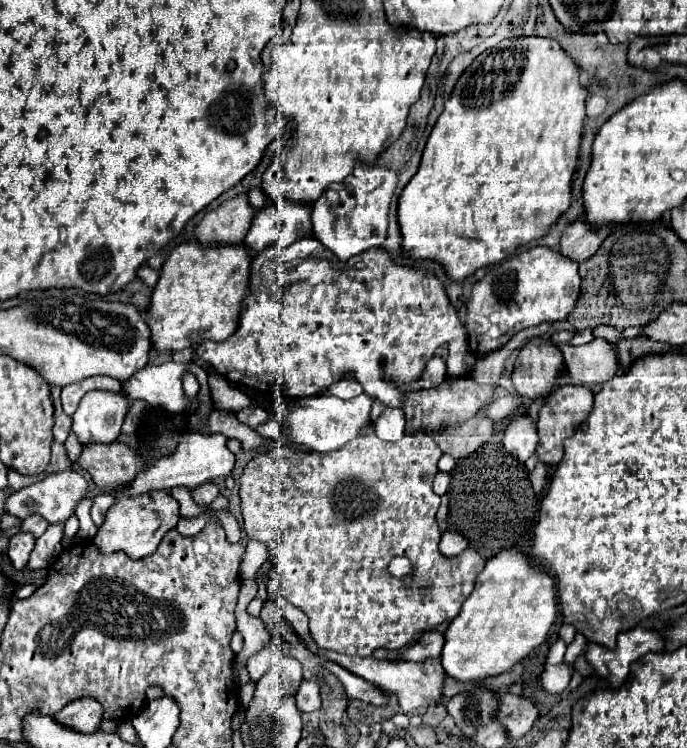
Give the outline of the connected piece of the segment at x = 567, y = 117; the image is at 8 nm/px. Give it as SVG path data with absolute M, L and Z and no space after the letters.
M519 36L519 38L505 38L495 48L479 54L473 64L461 74L457 80L449 100L445 102L445 110L437 118L437 124L433 126L429 140L423 150L423 158L419 164L419 172L411 178L411 182L405 186L401 198L399 198L399 226L403 236L403 250L411 258L429 258L437 260L445 266L447 274L453 280L463 280L471 276L477 268L497 264L505 258L509 258L519 246L541 238L549 232L551 224L569 208L571 204L571 182L577 168L577 154L581 146L581 132L585 126L585 102L589 98L587 86L581 84L581 68L573 62L569 54L559 46L553 38L541 38L541 36Z

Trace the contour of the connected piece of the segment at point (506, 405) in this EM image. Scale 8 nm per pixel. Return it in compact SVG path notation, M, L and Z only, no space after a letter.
M503 396L503 398L497 398L493 400L489 406L487 406L487 416L491 420L503 420L505 416L509 416L517 406L521 404L521 398L519 396Z

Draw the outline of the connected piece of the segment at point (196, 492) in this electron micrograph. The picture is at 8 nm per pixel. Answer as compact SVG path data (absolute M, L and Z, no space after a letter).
M207 482L203 486L195 486L191 488L191 498L199 504L199 506L209 506L215 498L219 496L219 488L213 482Z

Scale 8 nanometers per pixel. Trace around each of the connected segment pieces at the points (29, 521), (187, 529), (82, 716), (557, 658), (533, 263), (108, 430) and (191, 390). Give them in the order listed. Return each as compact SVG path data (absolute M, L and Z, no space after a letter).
M33 514L33 516L29 516L29 518L25 518L25 520L23 520L21 530L25 530L25 532L33 532L33 534L35 534L35 538L39 538L39 536L47 530L47 526L49 526L49 522L45 522L45 518L43 518L43 516Z
M201 514L201 516L197 516L197 518L181 520L181 522L177 524L177 530L179 530L183 536L195 536L205 524L207 524L207 516Z
M79 698L69 702L55 716L59 716L65 726L75 726L83 732L97 732L103 722L103 706L95 698Z
M561 638L551 646L549 650L549 656L547 656L547 662L549 664L561 664L563 662L563 656L565 656L565 650L567 650L567 644L561 642Z
M547 246L529 248L497 266L491 266L485 278L473 286L467 304L465 328L469 332L469 350L475 356L485 356L507 344L527 326L537 326L547 320L565 320L581 292L581 276L577 268L577 262L571 262L571 258Z
M91 390L81 398L81 404L73 414L73 432L79 436L81 444L115 442L121 434L127 410L129 400L123 390Z
M183 374L183 392L187 396L195 396L199 392L199 382L193 374Z

